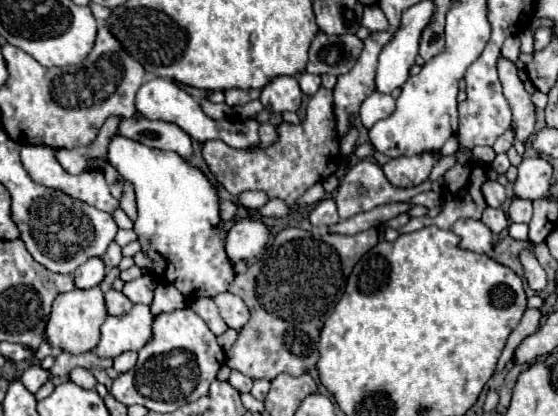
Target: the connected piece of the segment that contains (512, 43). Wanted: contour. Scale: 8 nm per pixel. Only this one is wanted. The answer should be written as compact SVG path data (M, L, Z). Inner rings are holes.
M516 36L506 38L506 40L504 40L504 46L502 46L502 54L504 54L508 60L516 62L516 60L518 60L518 52L520 52L520 40L518 40Z

